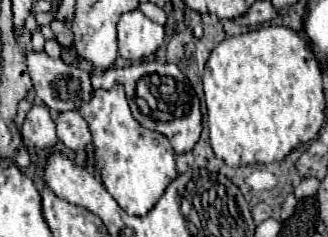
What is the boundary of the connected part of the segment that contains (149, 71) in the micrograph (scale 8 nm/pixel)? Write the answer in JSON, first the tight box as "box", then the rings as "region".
{"box":[92,61,202,155],"region":[[[142,61],[142,63],[126,65],[122,69],[110,67],[110,71],[106,71],[106,75],[92,75],[92,83],[94,83],[94,89],[98,89],[98,87],[112,89],[114,85],[122,85],[134,119],[142,127],[166,135],[178,155],[192,151],[194,145],[198,143],[200,133],[202,133],[200,101],[192,89],[190,81],[176,65],[158,63],[158,61]]]}

